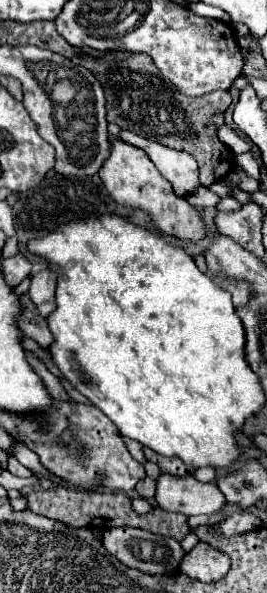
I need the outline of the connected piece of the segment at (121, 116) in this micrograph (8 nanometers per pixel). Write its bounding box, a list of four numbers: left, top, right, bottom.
[75,52,235,186]

